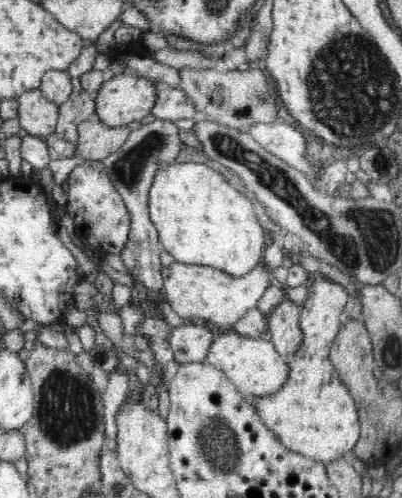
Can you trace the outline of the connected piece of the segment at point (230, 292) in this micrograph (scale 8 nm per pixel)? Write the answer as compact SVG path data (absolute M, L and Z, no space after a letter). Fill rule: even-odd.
M176 260L162 268L163 285L171 309L182 319L208 320L223 331L231 331L232 325L246 315L257 303L265 289L271 285L271 271L263 261L242 276L233 276L219 269L204 265L187 265Z

